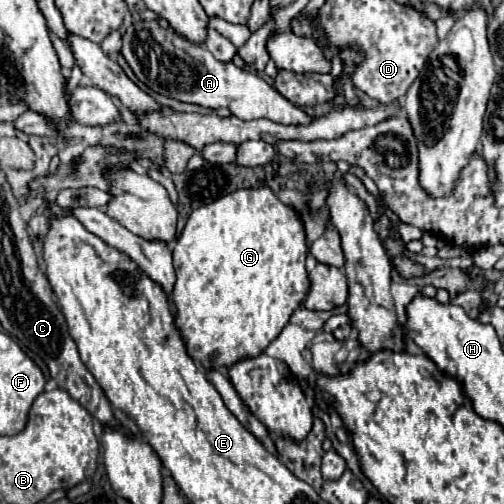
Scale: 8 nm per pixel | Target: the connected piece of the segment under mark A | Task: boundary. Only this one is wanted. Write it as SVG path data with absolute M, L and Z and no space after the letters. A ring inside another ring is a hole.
M137 20L127 26L123 34L123 58L149 90L181 100L199 104L205 108L229 108L233 116L241 120L255 120L255 118L269 118L279 124L309 124L311 116L283 98L275 88L271 88L263 78L239 70L233 62L223 64L213 58L213 54L201 44L191 44L189 40L181 38L171 28L161 28L155 20L143 22Z

